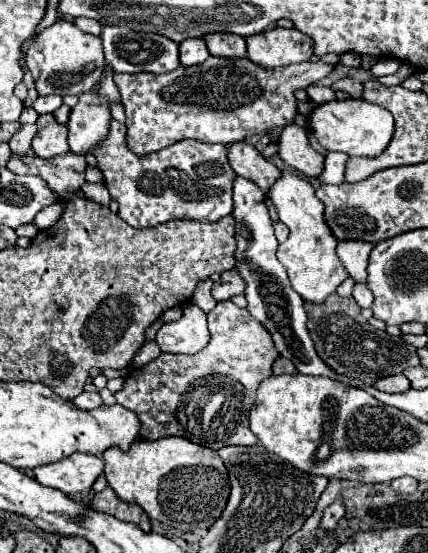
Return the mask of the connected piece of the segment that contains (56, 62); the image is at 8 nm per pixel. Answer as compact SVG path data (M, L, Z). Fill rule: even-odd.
M59 18L53 26L37 34L37 38L27 48L25 64L33 74L39 96L47 96L47 94L57 94L57 96L77 94L79 96L83 92L89 92L101 80L105 72L105 56L103 56L101 38L77 30L71 22L63 18Z

